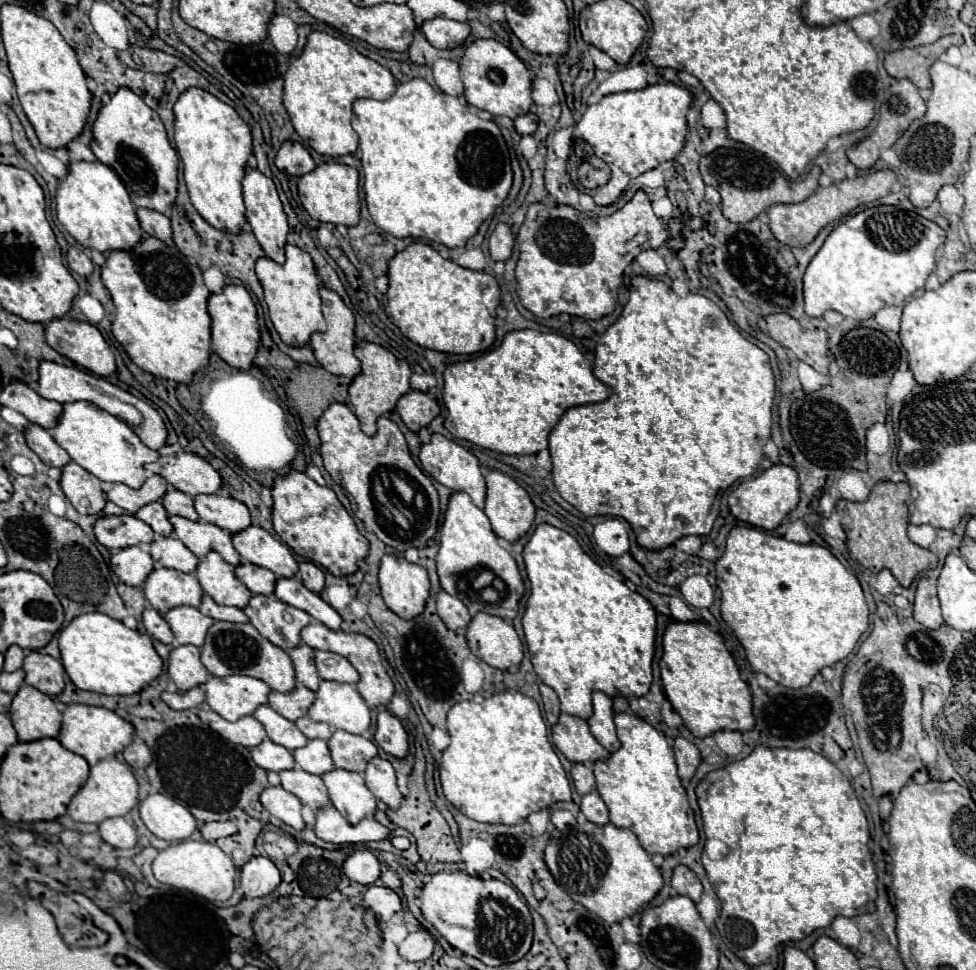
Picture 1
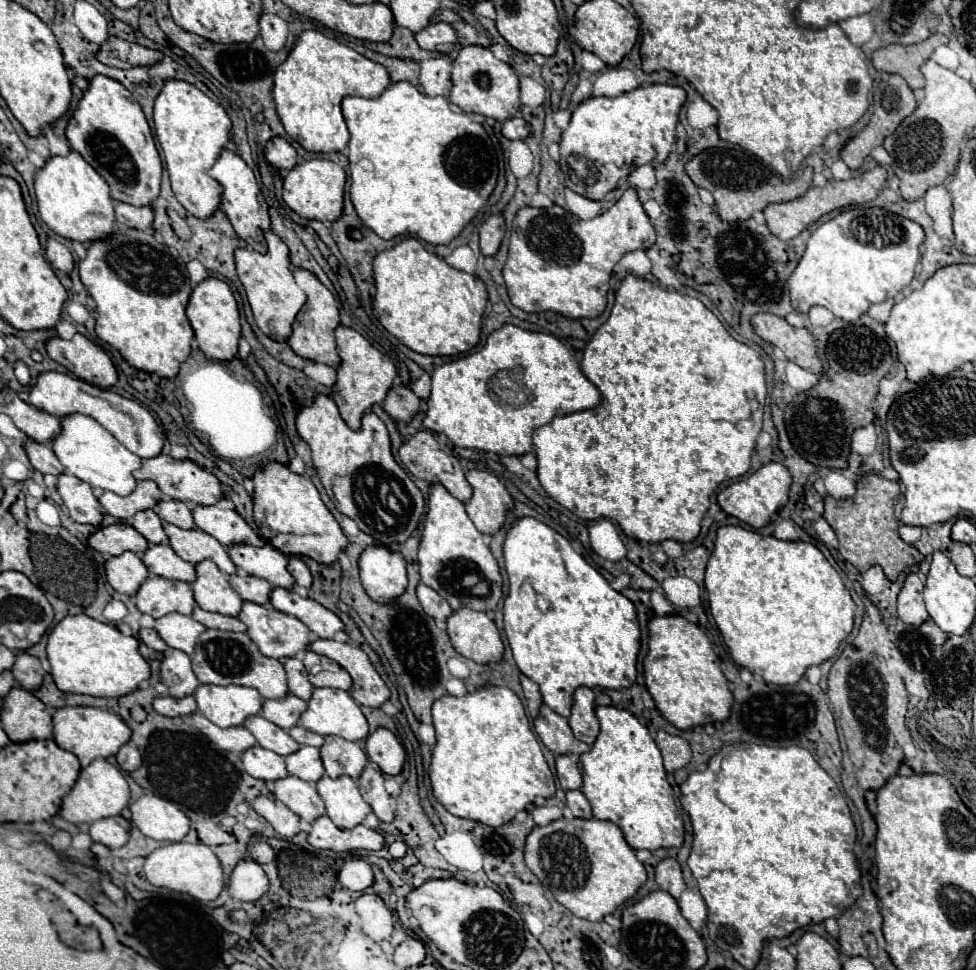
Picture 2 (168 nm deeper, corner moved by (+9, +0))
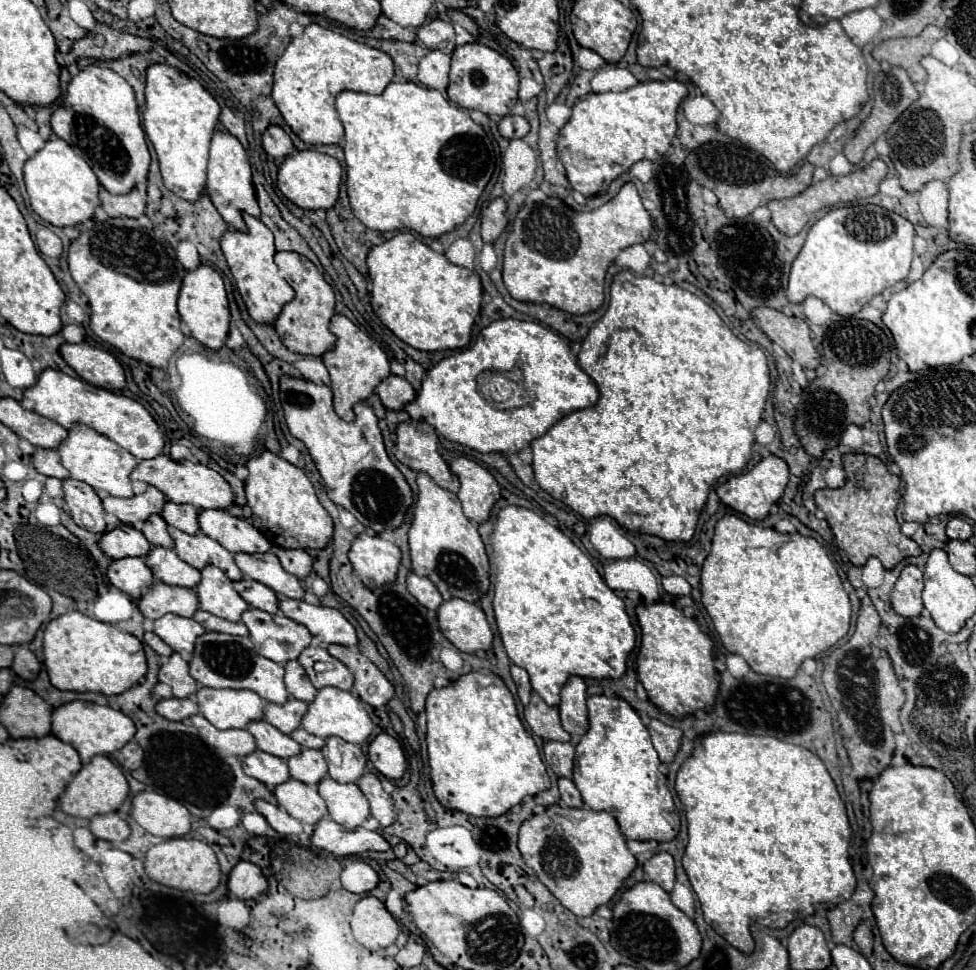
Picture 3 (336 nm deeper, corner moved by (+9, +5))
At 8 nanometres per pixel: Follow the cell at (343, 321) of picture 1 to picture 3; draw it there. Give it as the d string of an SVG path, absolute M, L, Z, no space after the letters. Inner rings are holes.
M277 252L273 260L279 268L281 278L285 278L289 286L295 290L295 298L283 306L281 314L273 324L275 332L279 334L285 348L289 348L291 352L321 356L323 352L331 350L337 340L335 334L329 332L329 318L335 314L335 294L331 286L325 282L319 268L305 256L293 252Z

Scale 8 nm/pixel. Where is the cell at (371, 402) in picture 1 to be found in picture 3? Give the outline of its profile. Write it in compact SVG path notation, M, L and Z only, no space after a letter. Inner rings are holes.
M335 314L331 318L329 330L337 336L335 348L327 350L321 360L331 376L331 392L333 392L333 406L339 418L351 422L355 418L353 414L353 406L357 402L363 402L365 398L369 398L377 384L387 378L391 374L389 370L389 360L387 354L379 348L379 344L375 344L367 334L363 334L349 318L345 318L343 314Z

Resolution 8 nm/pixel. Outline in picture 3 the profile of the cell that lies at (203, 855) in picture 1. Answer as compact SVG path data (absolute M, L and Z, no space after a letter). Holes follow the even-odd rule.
M171 838L149 848L145 856L145 872L151 880L163 886L177 890L193 890L199 894L213 892L221 878L219 862L213 848L201 840L191 840L191 838Z

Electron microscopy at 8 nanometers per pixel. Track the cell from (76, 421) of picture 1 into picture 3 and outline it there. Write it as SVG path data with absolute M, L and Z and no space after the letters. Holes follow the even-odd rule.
M75 426L73 430L69 430L67 440L59 448L55 448L55 452L59 456L61 466L65 466L69 470L69 476L73 480L85 482L95 490L105 490L111 496L119 496L119 498L133 496L129 474L137 466L137 458L133 454L129 454L127 450L123 450L121 446L117 446L115 442L111 442L109 438L97 434L95 430L91 430L87 426Z

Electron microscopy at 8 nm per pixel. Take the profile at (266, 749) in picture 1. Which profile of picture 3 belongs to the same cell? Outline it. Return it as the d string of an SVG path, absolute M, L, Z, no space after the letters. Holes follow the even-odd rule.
M255 750L253 754L243 758L243 772L251 778L257 778L267 788L275 788L281 782L289 780L289 768L283 758L265 754L263 750Z

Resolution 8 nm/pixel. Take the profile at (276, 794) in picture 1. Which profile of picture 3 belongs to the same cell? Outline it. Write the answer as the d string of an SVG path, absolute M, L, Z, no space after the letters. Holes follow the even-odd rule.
M257 800L255 802L255 808L257 812L269 822L269 826L283 834L283 836L289 836L289 834L301 834L303 832L303 824L297 822L295 818L291 818L285 810L281 810L281 806L273 806L265 800Z

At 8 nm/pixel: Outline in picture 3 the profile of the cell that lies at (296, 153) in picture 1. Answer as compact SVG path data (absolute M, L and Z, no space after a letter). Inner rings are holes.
M271 124L265 130L265 134L263 134L263 148L265 148L265 152L269 156L273 156L277 160L283 160L285 156L289 156L295 150L291 138L287 136L287 132L281 126L275 126L275 124Z

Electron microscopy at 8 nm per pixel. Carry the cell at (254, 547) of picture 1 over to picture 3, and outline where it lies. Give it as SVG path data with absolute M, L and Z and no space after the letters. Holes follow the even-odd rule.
M271 552L265 554L235 554L237 566L243 574L251 576L253 580L269 586L275 594L287 596L293 600L303 600L305 590L301 586L301 580L289 572L283 570L279 558Z

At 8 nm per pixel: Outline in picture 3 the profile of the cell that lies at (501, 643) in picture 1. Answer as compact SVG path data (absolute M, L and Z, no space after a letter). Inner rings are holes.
M461 598L445 600L437 608L437 620L443 636L461 652L487 652L493 644L493 632L483 610Z

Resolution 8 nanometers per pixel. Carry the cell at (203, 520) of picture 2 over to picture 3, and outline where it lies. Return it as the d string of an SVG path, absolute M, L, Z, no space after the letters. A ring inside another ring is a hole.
M203 510L199 512L199 526L203 534L209 534L209 538L217 538L221 546L227 550L245 552L245 554L257 554L267 552L271 548L269 540L247 520L235 518L225 510Z

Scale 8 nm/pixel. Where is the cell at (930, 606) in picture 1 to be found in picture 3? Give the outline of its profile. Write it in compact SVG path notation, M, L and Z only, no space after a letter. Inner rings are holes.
M905 566L891 592L891 606L897 614L913 618L923 612L921 602L923 592L923 572L917 566Z

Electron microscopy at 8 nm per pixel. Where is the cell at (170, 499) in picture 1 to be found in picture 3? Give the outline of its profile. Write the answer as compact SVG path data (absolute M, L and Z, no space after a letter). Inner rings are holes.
M167 502L163 512L161 512L163 520L181 530L181 532L187 532L187 534L197 534L199 532L199 524L197 524L197 510L189 504L173 504L173 502Z

